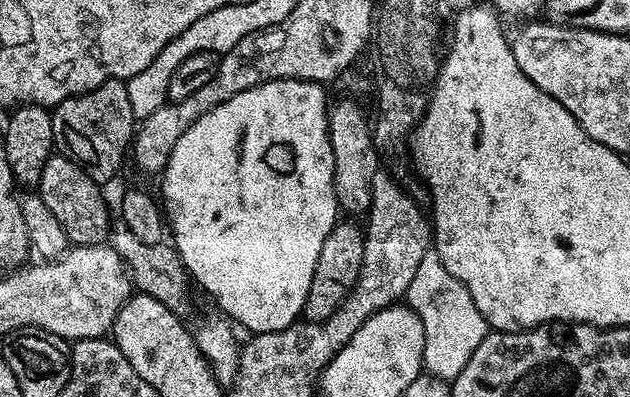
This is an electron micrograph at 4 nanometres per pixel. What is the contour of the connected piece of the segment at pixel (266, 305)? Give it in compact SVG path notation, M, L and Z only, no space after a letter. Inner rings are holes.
M273 80L244 90L236 94L236 98L228 98L228 102L220 102L216 110L208 110L204 118L196 118L196 122L192 122L192 126L188 126L188 130L180 134L180 142L176 142L165 170L160 173L160 200L164 205L169 231L172 233L173 247L177 248L182 265L190 273L193 283L197 287L199 284L223 308L221 311L235 325L243 324L250 334L284 330L302 316L302 307L308 298L308 286L312 286L312 274L316 274L316 258L320 258L324 238L328 238L328 234L340 220L340 209L334 189L332 142L326 117L328 99L326 100L326 92L322 88L325 87L321 83L312 80Z

